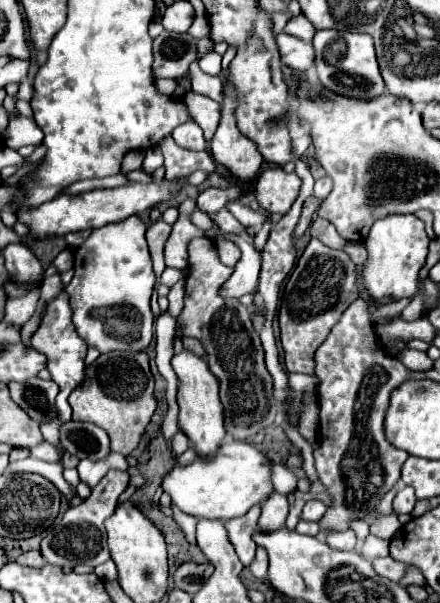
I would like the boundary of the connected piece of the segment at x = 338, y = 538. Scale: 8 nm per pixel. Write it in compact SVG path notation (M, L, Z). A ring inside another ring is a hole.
M332 531L326 535L326 543L332 547L332 549L340 549L340 551L352 551L356 547L356 535L354 531Z

